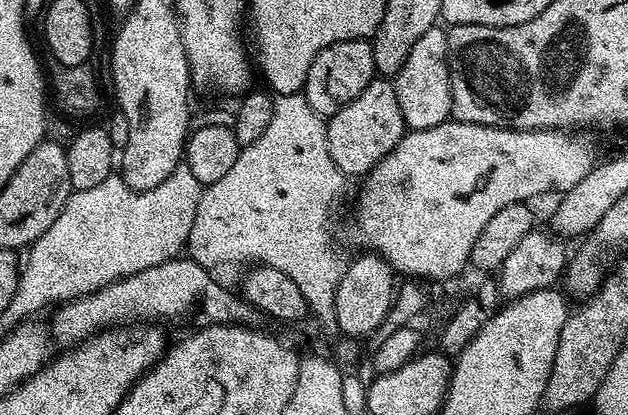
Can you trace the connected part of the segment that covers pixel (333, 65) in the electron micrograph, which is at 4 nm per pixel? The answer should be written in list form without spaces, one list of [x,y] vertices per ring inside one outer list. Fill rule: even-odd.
[[[371,40],[339,41],[322,50],[314,63],[310,63],[310,75],[306,75],[302,92],[314,111],[318,111],[325,119],[332,119],[335,113],[342,112],[351,101],[359,102],[375,76],[377,72]]]

